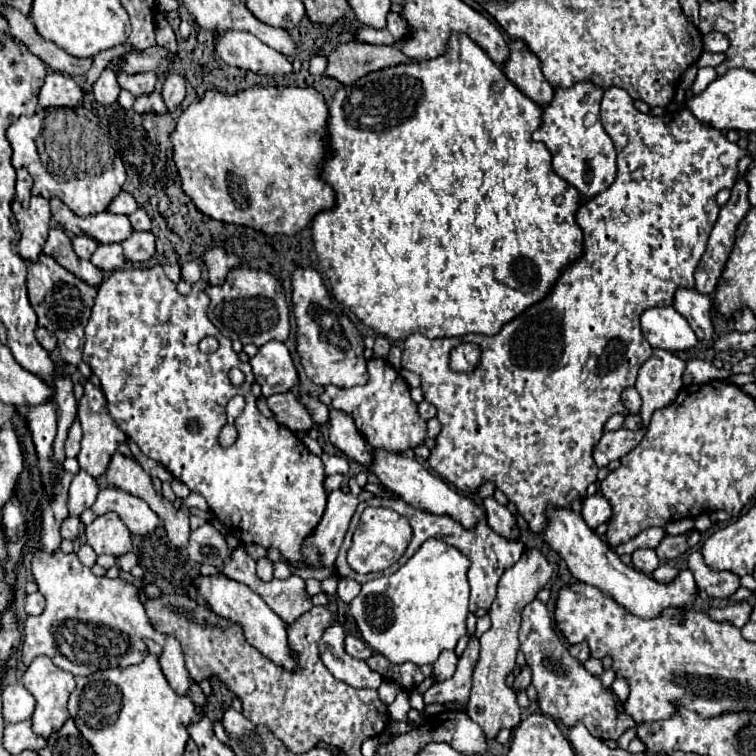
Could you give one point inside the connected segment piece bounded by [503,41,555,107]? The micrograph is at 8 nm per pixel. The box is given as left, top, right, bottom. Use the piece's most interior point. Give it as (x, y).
(523, 69)

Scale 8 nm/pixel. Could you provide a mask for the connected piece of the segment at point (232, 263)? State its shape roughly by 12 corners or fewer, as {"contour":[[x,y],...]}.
{"contour":[[207,251],[203,259],[209,283],[223,283],[223,275],[241,259],[227,251]]}

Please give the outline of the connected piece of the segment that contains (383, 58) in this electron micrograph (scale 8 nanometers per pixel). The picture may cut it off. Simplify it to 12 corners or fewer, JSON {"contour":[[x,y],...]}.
{"contour":[[345,43],[325,75],[347,85],[371,71],[411,63],[397,47]]}

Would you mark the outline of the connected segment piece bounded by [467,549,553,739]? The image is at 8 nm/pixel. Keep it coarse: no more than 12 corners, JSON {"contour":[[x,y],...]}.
{"contour":[[527,549],[499,581],[491,629],[479,637],[467,715],[485,739],[521,721],[505,685],[521,611],[551,579]]}

